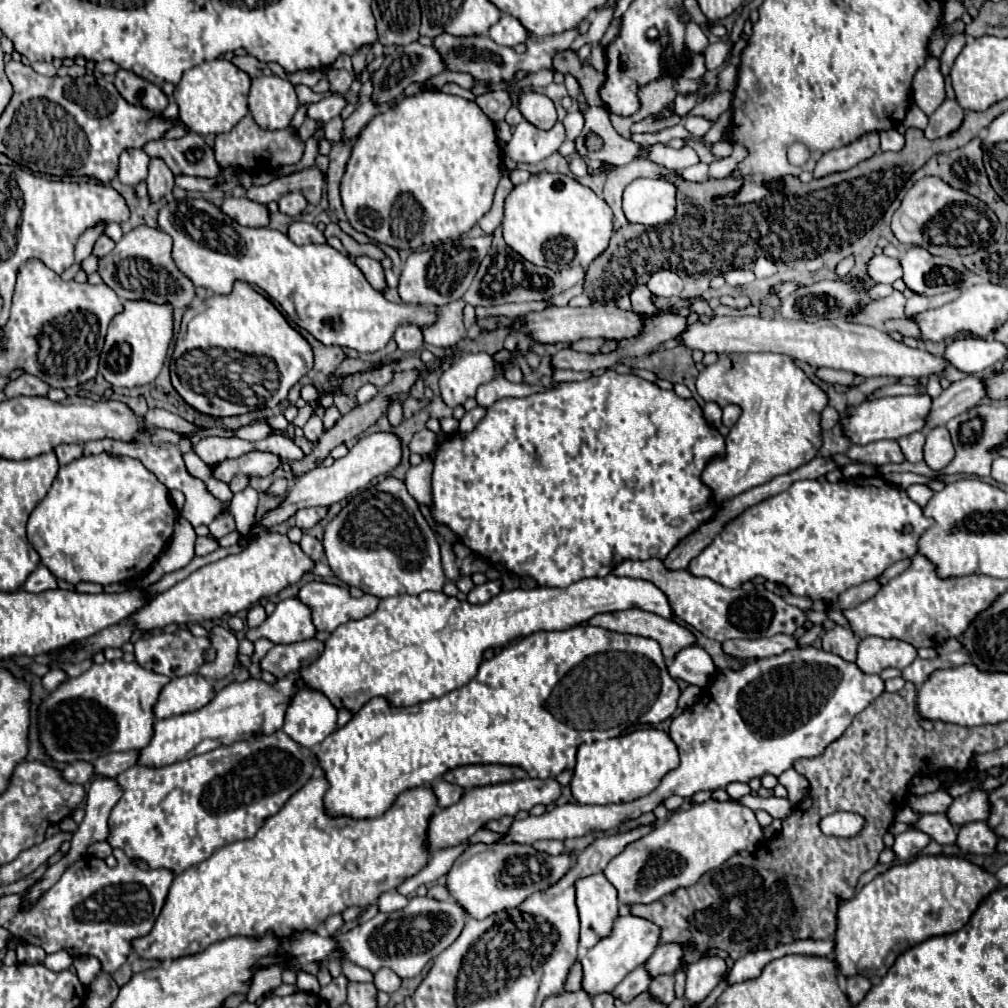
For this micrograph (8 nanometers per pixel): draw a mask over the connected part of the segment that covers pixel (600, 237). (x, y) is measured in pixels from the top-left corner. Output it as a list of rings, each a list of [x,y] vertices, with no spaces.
[[[537,173],[527,183],[513,187],[505,199],[503,239],[523,259],[537,267],[549,267],[553,271],[567,267],[589,267],[599,257],[613,233],[613,213],[609,205],[593,193],[593,189],[581,185],[577,179],[561,173]]]

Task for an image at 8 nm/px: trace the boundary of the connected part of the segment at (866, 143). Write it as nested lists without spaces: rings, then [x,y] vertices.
[[[865,133],[861,139],[855,139],[853,143],[827,151],[813,171],[815,177],[825,177],[837,171],[847,171],[849,167],[873,157],[879,153],[879,133]]]

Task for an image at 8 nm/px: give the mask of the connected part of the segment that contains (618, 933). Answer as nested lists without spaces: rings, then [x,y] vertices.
[[[637,915],[619,917],[613,925],[613,933],[607,939],[601,939],[595,947],[587,949],[581,957],[583,963],[583,989],[595,997],[601,991],[613,991],[635,967],[643,965],[649,955],[659,947],[661,941],[661,927],[657,927],[649,919],[641,919]]]

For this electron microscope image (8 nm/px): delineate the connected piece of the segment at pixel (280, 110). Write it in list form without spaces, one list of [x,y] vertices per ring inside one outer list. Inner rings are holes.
[[[279,75],[255,77],[249,93],[249,111],[261,129],[285,129],[299,107],[293,85]]]

